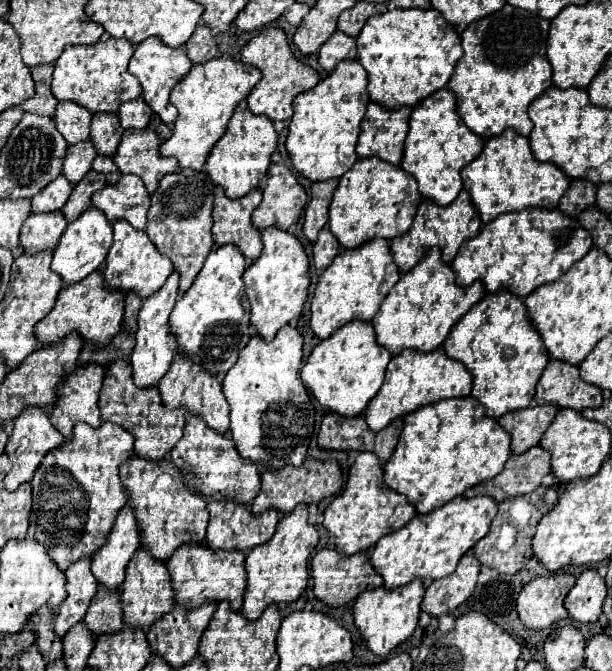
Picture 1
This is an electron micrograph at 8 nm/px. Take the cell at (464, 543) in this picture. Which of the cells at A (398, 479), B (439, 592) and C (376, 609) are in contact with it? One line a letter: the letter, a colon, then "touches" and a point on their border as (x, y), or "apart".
A: touches (439, 505)
B: touches (453, 571)
C: touches (404, 584)

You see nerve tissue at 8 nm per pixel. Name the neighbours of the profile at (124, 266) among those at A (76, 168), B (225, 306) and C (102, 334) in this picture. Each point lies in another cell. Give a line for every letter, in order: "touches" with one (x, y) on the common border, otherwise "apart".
A: apart
B: apart
C: touches (107, 284)

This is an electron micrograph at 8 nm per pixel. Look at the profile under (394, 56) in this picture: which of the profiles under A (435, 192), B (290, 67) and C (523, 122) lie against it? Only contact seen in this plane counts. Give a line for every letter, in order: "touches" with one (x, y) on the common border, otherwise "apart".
A: touches (429, 95)
B: apart
C: touches (457, 61)

